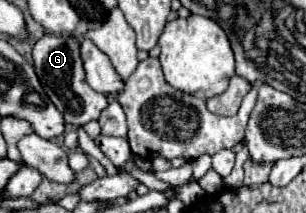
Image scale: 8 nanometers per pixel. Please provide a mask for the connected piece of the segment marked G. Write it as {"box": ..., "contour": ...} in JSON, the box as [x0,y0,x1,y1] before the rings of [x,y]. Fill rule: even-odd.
{"box":[33,35,109,125],"contour":[[[45,35],[33,47],[33,61],[35,73],[53,101],[53,105],[65,115],[69,125],[85,125],[93,119],[99,119],[101,111],[109,105],[109,99],[97,91],[93,91],[85,81],[83,59],[79,49],[79,39],[75,35]]]}

